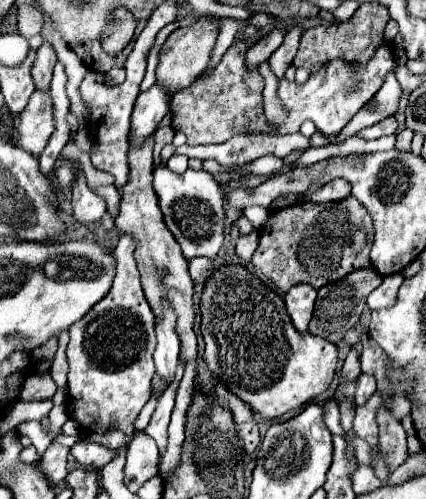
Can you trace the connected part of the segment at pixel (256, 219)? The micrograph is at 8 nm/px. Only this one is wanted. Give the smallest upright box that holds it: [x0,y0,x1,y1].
[243,206,269,230]

